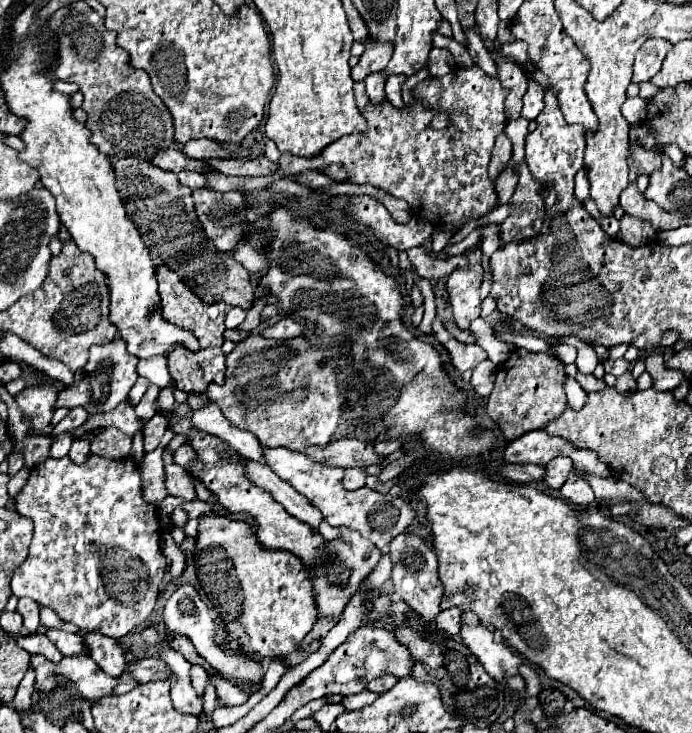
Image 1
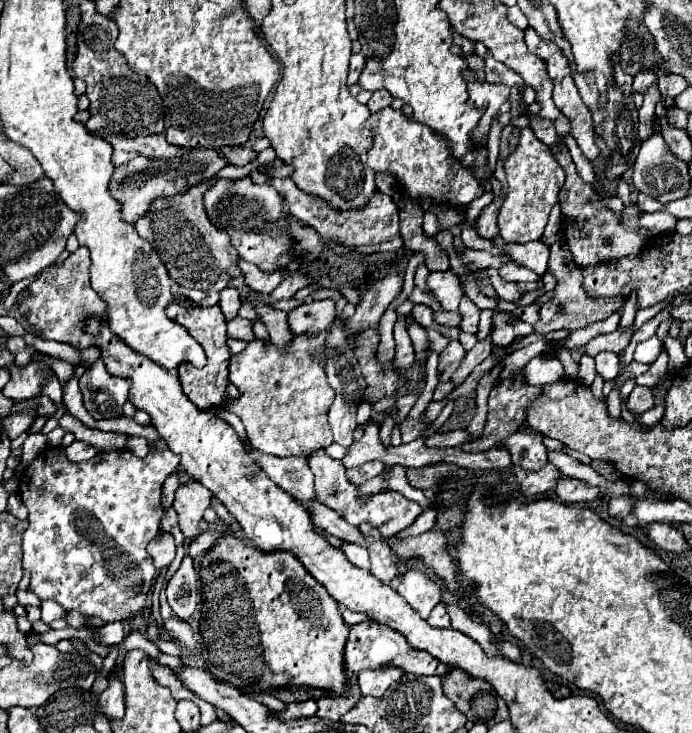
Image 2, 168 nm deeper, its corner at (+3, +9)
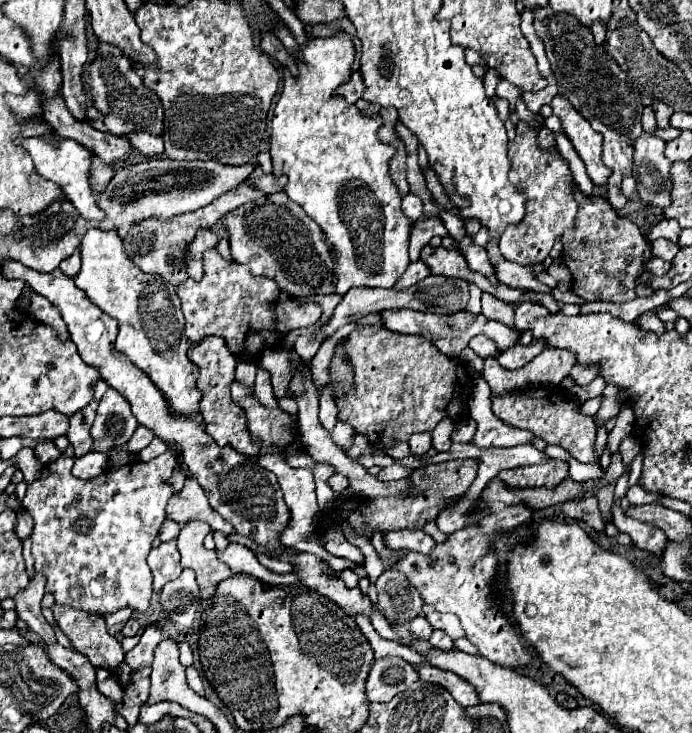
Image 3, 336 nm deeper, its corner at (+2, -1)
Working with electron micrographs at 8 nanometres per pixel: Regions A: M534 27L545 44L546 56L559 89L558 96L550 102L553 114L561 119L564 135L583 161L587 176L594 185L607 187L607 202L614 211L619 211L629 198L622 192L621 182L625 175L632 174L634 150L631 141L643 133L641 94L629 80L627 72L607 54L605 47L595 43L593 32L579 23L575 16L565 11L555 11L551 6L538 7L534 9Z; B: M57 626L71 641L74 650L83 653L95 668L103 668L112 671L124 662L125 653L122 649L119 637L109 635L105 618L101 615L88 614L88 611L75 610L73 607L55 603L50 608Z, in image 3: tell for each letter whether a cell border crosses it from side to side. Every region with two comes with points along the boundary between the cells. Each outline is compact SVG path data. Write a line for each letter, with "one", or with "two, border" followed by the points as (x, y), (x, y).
A: two, border (558, 96), (562, 96), (602, 137), (601, 158), (611, 172), (606, 186)
B: one

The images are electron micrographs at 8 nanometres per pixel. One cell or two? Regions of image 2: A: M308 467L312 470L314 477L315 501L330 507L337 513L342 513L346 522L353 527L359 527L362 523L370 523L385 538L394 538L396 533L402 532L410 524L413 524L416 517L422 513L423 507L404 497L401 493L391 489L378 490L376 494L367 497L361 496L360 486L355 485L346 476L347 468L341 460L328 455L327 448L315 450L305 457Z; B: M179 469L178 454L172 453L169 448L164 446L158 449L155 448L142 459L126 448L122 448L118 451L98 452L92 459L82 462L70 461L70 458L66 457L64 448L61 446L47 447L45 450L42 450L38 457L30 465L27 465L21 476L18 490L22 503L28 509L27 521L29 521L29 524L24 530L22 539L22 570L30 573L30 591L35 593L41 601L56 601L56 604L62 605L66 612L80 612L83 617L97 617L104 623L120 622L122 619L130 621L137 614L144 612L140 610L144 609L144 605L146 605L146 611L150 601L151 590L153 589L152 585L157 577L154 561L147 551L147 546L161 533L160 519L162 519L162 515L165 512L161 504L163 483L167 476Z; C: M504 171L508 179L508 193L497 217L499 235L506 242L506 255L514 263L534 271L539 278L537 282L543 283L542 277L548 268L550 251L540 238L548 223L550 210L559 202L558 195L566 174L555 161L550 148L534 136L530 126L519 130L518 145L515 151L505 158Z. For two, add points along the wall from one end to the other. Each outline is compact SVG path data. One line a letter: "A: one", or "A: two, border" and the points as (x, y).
A: one
B: one
C: two, border (539, 239), (524, 243), (506, 242)

